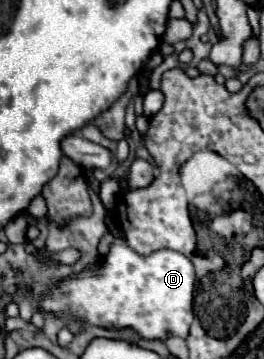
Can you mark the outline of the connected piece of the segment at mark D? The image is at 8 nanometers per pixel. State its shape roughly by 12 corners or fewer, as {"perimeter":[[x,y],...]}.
{"perimeter":[[114,242],[38,308],[144,338],[186,338],[192,262]]}

